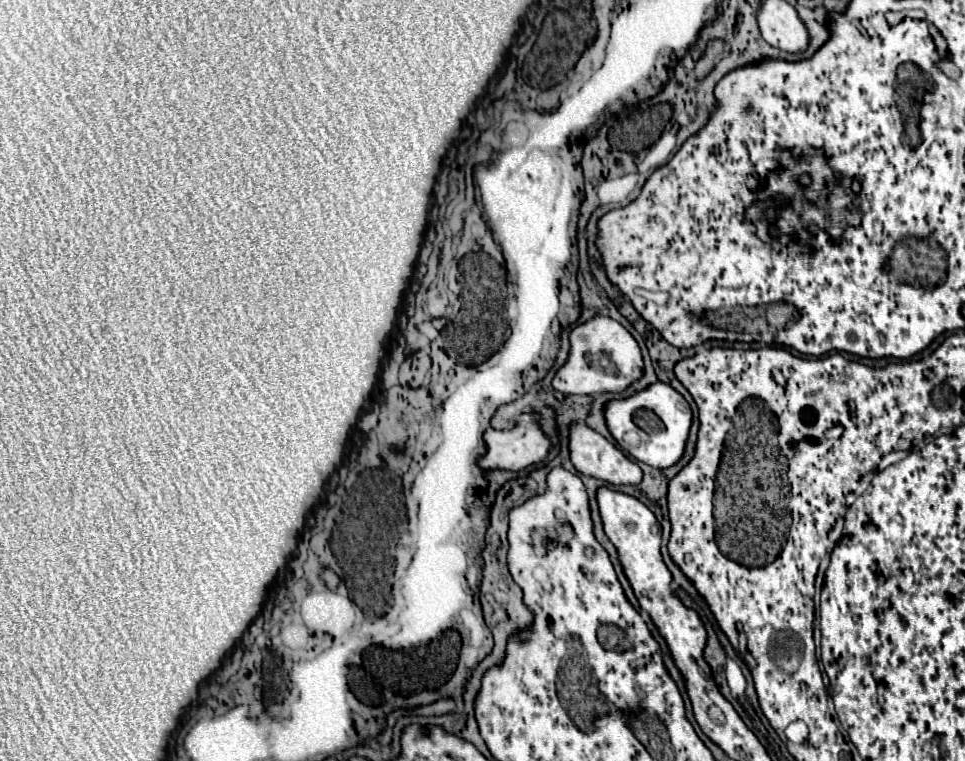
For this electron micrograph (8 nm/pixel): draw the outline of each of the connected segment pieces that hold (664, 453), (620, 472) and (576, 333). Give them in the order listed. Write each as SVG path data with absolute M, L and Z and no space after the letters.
M655 382L629 398L609 400L603 412L611 436L633 458L653 468L669 468L683 456L685 440L691 426L691 408L687 400L669 384Z
M573 422L569 426L569 456L579 474L605 480L609 484L639 484L643 476L641 468L631 462L617 446L613 446L607 438L603 438L593 428L581 422Z
M593 316L585 324L575 326L569 332L569 356L567 362L555 372L553 388L563 394L601 394L621 392L633 380L643 374L643 358L635 338L613 318Z

